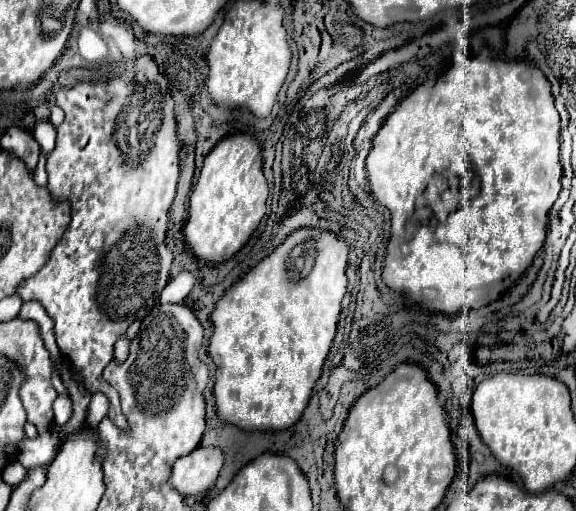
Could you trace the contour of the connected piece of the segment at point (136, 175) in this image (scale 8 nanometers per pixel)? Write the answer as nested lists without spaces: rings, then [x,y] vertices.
[[[143,55],[123,75],[113,77],[107,83],[83,81],[75,87],[61,89],[57,93],[57,105],[65,111],[65,121],[57,127],[57,147],[47,157],[49,193],[55,201],[65,199],[65,203],[69,203],[71,223],[37,275],[25,279],[17,287],[17,295],[23,301],[39,301],[45,307],[47,315],[55,321],[55,337],[61,357],[73,365],[77,371],[75,375],[89,393],[101,391],[107,395],[107,417],[127,433],[129,423],[121,413],[119,395],[107,381],[103,383],[101,373],[113,361],[115,341],[135,319],[145,317],[155,307],[169,281],[173,255],[165,245],[165,231],[167,213],[179,179],[181,149],[177,143],[173,97],[167,79],[159,73],[155,61],[149,55]]]

